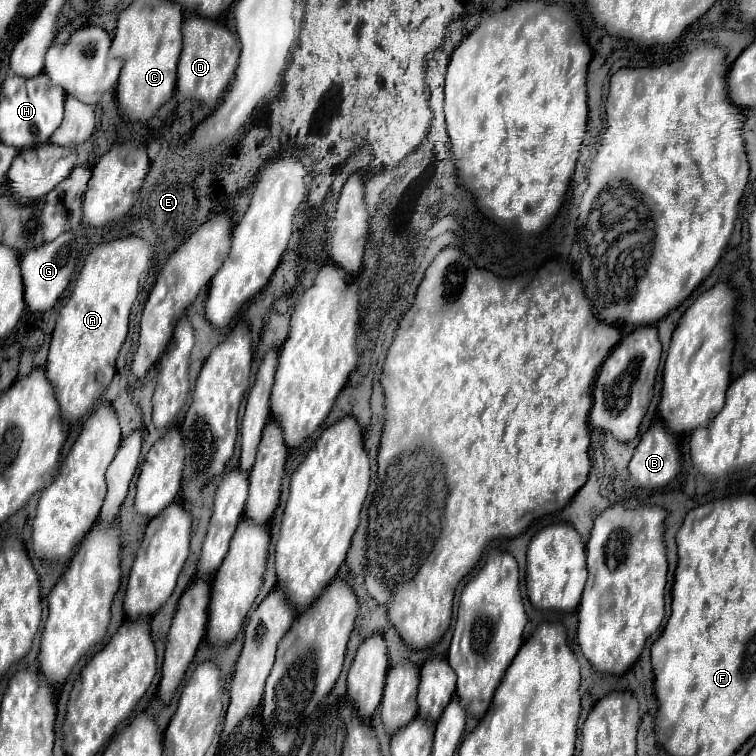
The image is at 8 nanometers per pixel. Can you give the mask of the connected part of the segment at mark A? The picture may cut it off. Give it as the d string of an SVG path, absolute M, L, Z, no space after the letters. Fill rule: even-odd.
M139 235L101 243L85 257L73 293L57 317L45 365L67 423L77 423L111 383L117 353L127 337L129 313L139 293L139 279L147 271L149 259L149 245Z

